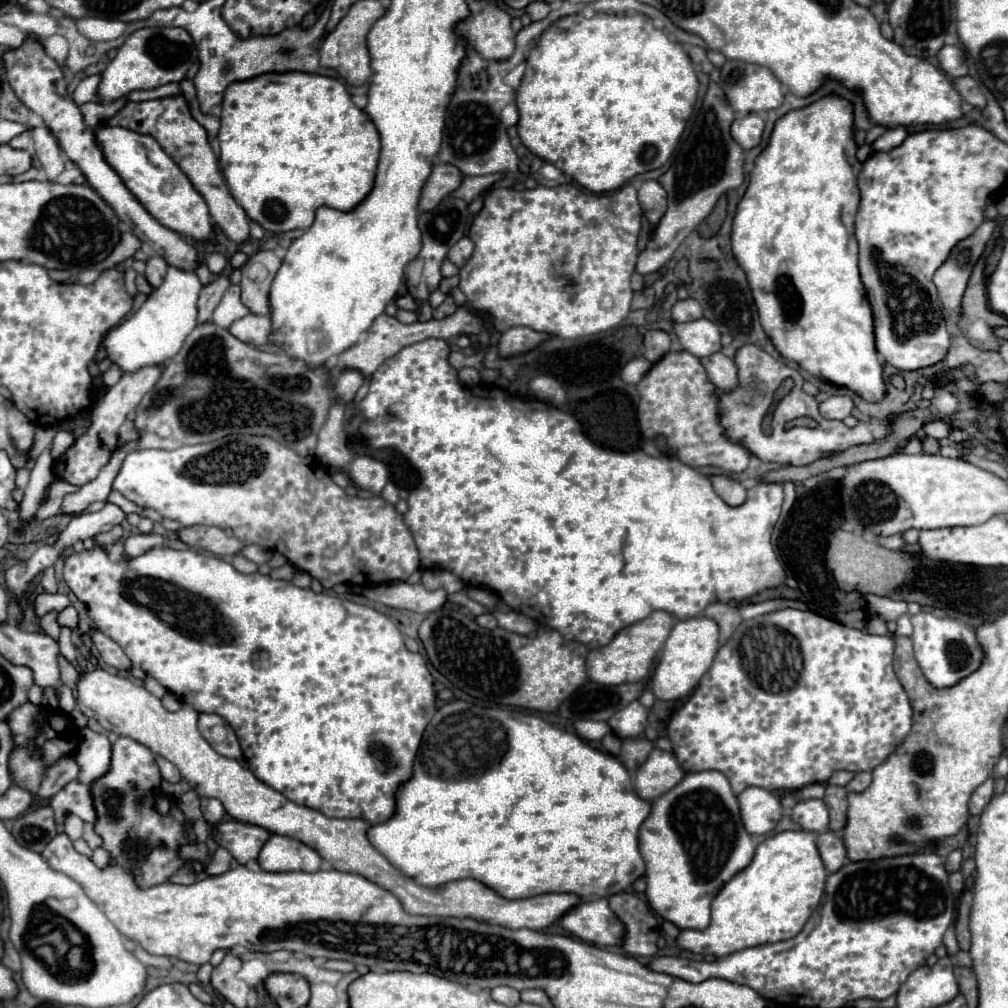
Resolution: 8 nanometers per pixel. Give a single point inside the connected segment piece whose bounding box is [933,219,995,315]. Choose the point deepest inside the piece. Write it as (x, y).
(951, 279)

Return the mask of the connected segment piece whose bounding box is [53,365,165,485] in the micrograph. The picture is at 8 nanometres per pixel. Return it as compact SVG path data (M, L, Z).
M151 365L151 367L143 367L135 373L125 373L113 387L107 389L107 393L103 395L101 403L95 405L93 409L93 421L91 427L87 429L85 435L81 435L59 459L55 459L53 463L53 473L69 483L75 485L85 485L89 481L93 481L99 473L99 469L109 461L111 453L117 447L117 431L121 427L121 423L125 421L125 417L139 405L139 401L143 399L145 393L149 393L155 385L155 381L159 381L161 373L163 373L165 365Z

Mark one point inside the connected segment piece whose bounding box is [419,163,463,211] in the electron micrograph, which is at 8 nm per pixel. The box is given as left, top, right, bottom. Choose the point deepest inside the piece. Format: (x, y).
(444, 179)

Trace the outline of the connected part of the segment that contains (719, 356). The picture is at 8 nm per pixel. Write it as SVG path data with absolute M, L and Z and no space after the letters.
M713 353L711 357L701 357L699 361L721 393L737 387L737 367L733 365L733 359L725 357L723 353Z

